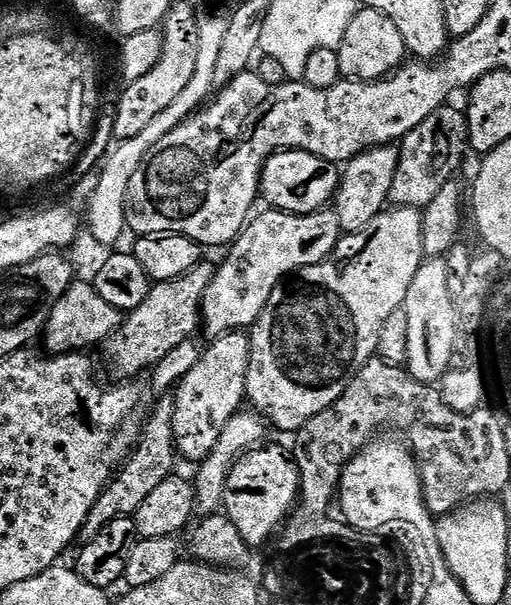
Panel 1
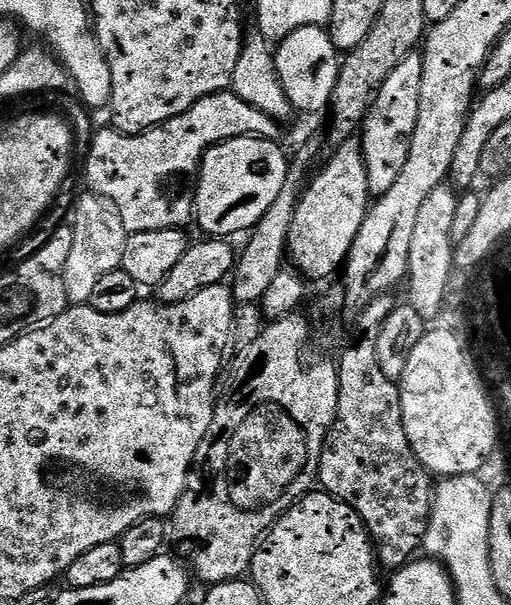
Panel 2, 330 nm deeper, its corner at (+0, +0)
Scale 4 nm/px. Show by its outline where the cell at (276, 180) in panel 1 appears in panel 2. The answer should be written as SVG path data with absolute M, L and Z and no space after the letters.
M239 136L233 140L227 140L221 144L216 144L204 156L203 162L200 164L200 171L194 181L194 220L195 223L200 223L200 228L212 238L232 238L235 232L247 233L249 230L255 228L258 221L264 217L266 210L270 210L270 206L274 206L274 198L278 198L278 194L282 191L282 182L286 182L286 174L288 173L289 157L284 156L284 152L280 149L281 145L274 140L261 140L259 136Z

